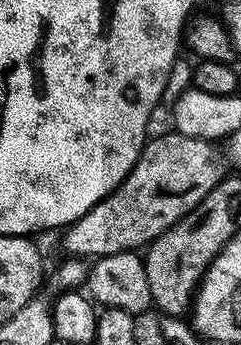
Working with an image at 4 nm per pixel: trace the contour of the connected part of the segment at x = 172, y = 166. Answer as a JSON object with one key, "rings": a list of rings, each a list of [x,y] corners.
{"rings":[[[177,130],[169,131],[163,136],[156,137],[155,140],[154,137],[147,139],[142,146],[138,161],[134,163],[130,173],[122,179],[121,184],[99,204],[92,206],[88,214],[84,214],[75,224],[69,225],[61,233],[67,257],[97,258],[145,249],[156,237],[164,235],[177,220],[183,220],[212,189],[222,183],[224,164],[220,156],[218,161],[218,156],[214,153],[215,145],[211,141],[185,136]]]}

